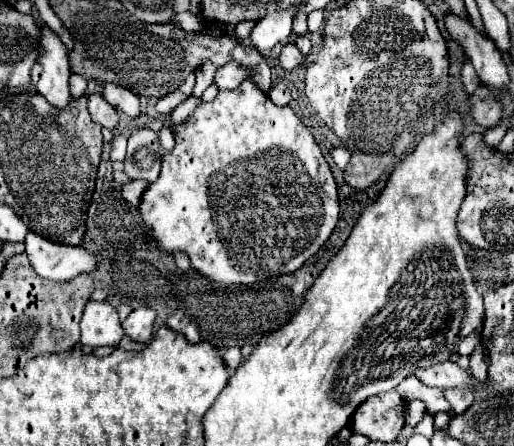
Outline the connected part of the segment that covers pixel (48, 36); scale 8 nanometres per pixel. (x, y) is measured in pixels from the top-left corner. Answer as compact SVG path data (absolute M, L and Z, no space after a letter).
M41 25L41 57L31 71L31 83L35 91L43 95L53 107L65 109L71 99L69 75L71 65L65 45L49 27Z

